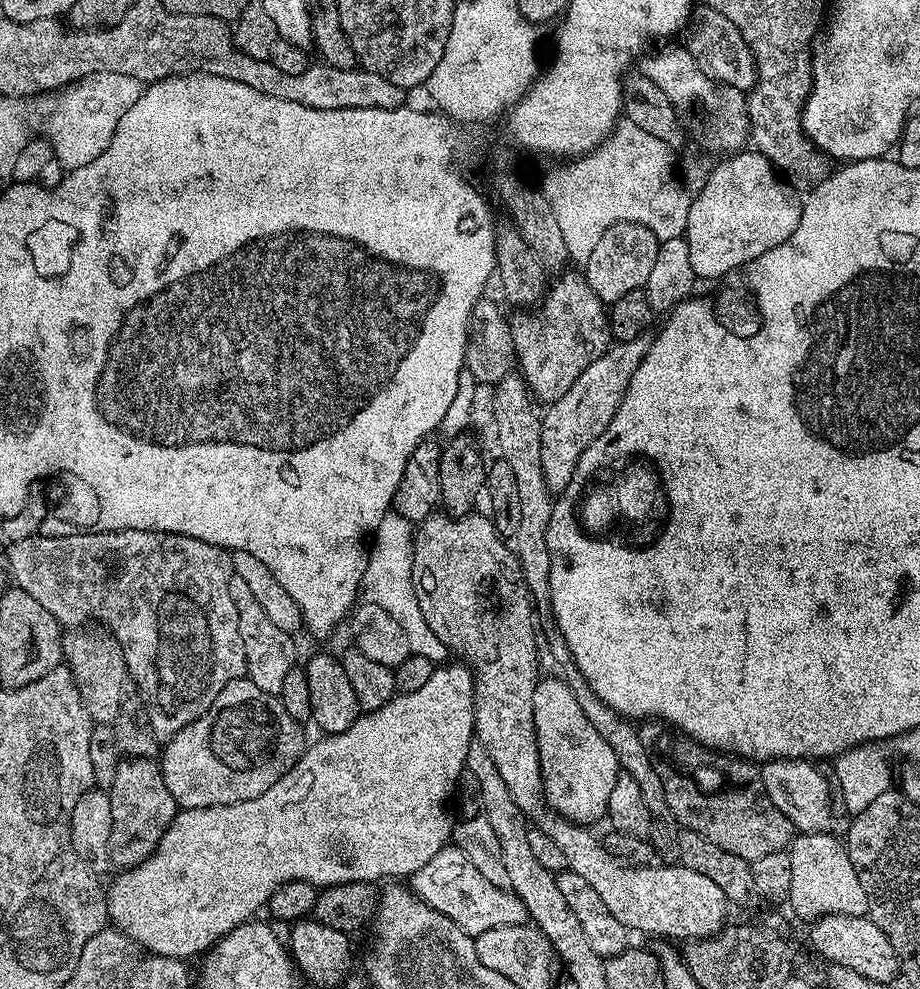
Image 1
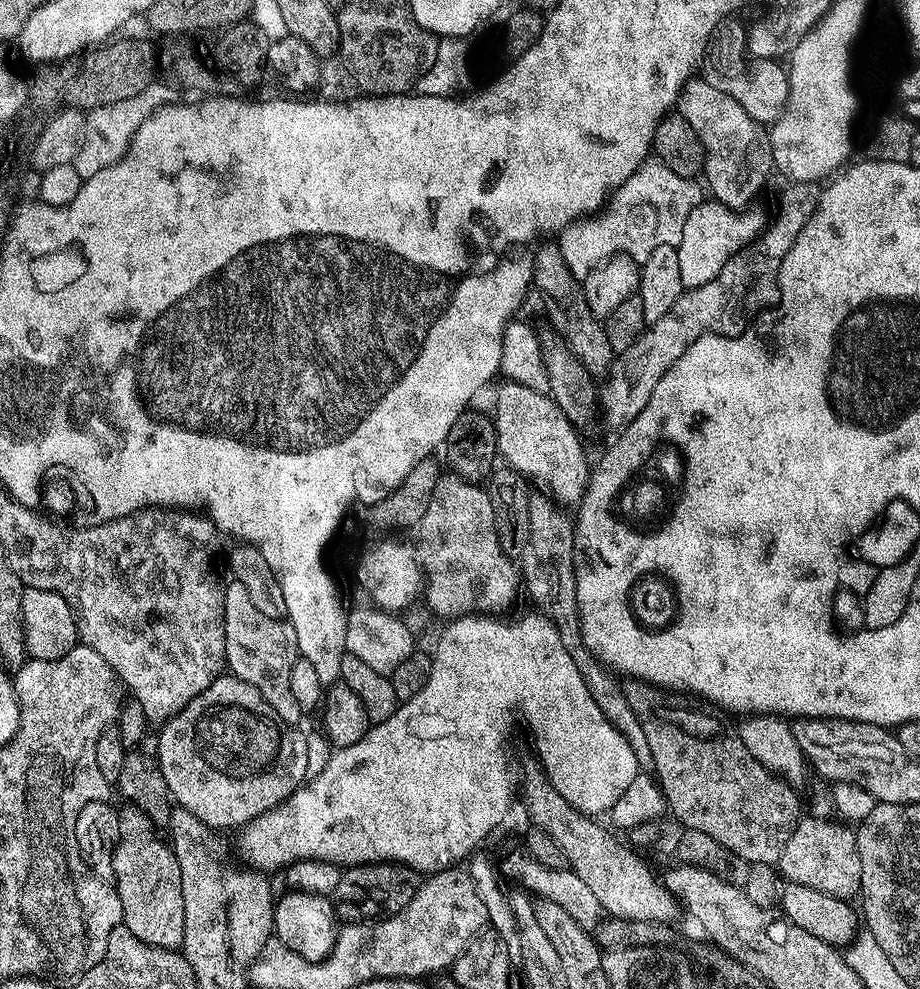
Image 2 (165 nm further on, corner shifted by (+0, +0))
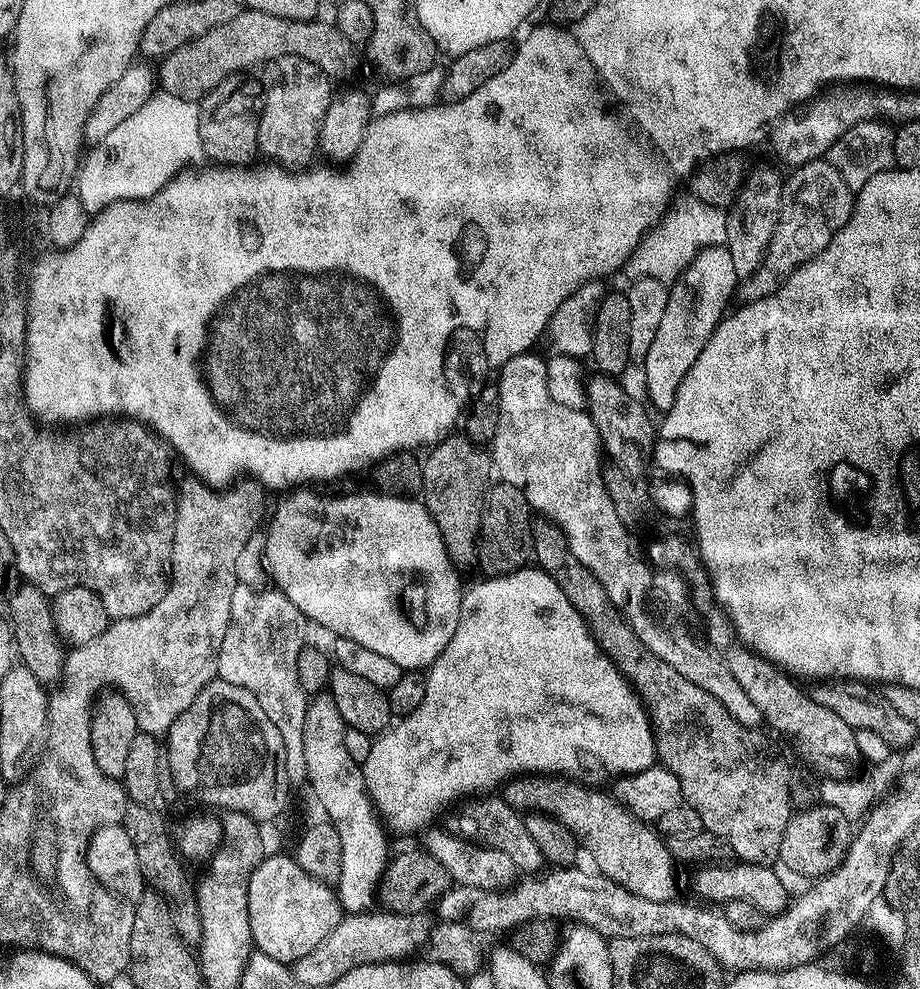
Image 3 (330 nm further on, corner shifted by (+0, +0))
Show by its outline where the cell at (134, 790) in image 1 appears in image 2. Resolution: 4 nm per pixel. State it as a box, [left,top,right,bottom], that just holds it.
[114,810,186,950]

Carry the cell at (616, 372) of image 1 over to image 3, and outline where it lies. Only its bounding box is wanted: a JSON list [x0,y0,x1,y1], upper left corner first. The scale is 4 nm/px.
[738,158,853,304]

